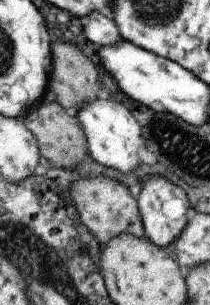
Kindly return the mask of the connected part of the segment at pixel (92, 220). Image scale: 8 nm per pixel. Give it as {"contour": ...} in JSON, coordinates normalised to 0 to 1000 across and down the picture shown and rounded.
{"contour":[[[433,564],[419,577],[386,577],[352,600],[333,636],[343,636],[348,666],[376,695],[390,734],[486,803],[581,764],[695,780],[643,630],[557,590],[490,574],[457,577]]]}

